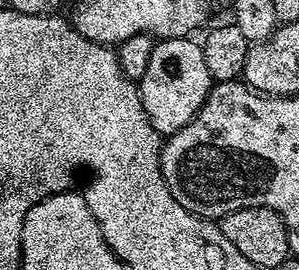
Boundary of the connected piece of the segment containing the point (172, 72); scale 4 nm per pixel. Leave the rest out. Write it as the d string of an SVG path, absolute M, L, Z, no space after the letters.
M186 37L154 42L147 69L143 69L143 77L139 81L143 113L147 113L151 125L162 137L174 135L193 120L215 82L211 73L207 73L201 43L192 43L191 40Z

